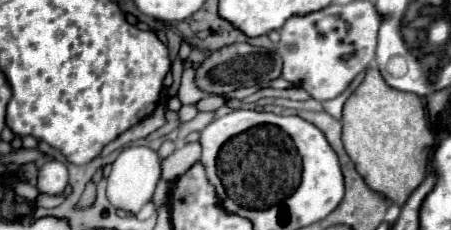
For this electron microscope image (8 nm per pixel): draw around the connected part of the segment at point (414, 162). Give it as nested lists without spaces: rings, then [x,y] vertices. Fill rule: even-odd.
[[[377,69],[367,71],[363,83],[343,107],[343,143],[359,175],[371,191],[405,205],[409,195],[425,179],[429,157],[435,149],[435,137],[427,127],[425,107],[413,93],[391,89]]]

